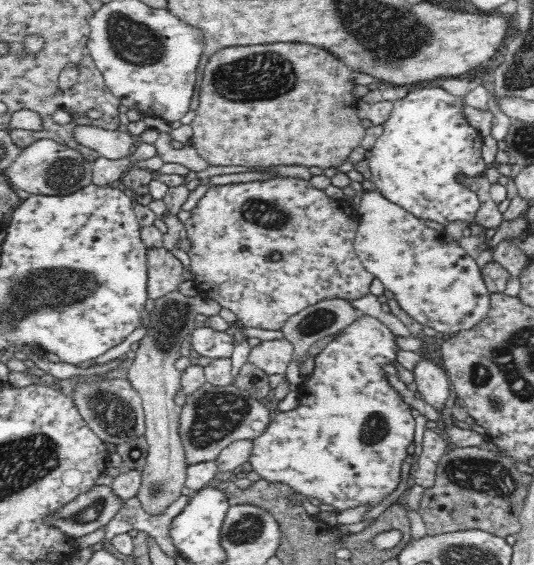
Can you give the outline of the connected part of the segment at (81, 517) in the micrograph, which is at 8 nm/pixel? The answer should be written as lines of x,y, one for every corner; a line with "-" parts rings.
95,485
62,509
46,515
46,525
54,525
64,534
78,539
112,521
124,502
112,492
111,486

